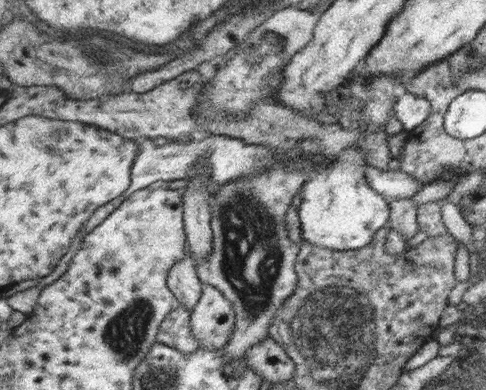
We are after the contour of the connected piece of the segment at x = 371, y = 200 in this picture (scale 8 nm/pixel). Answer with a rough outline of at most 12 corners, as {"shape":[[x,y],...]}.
{"shape":[[344,148],[305,183],[305,242],[361,250],[388,221],[366,153]]}

